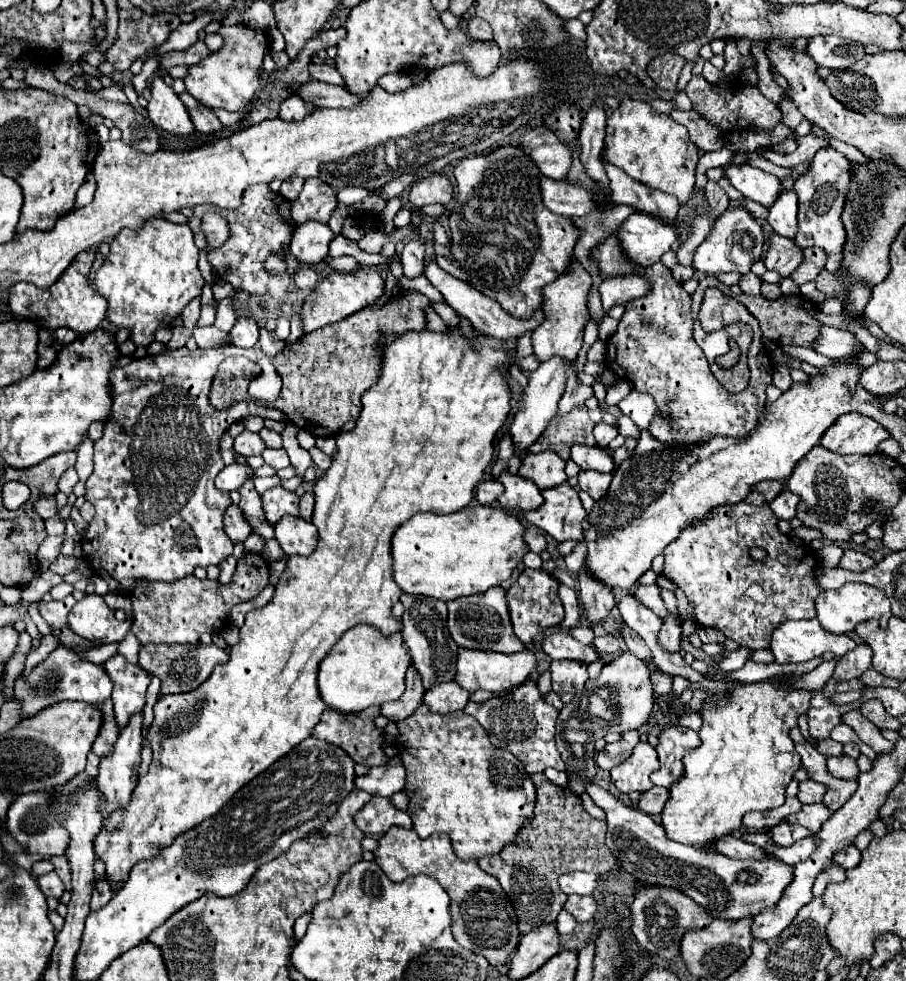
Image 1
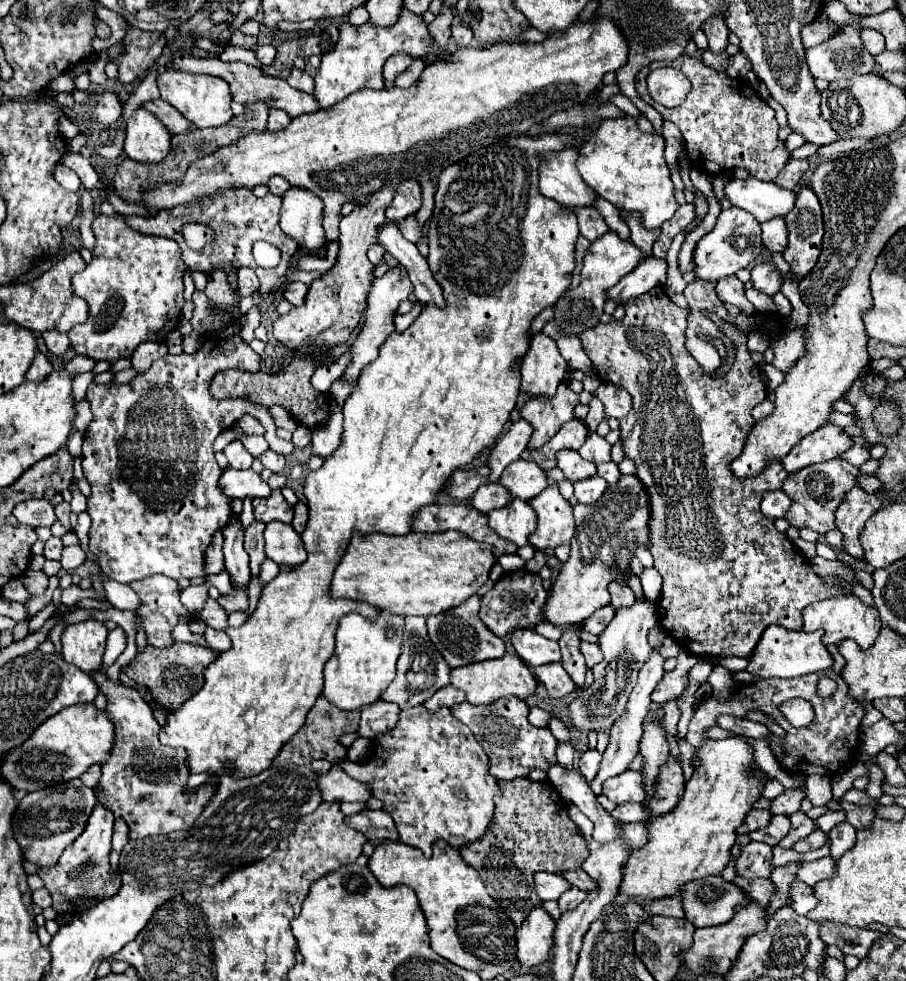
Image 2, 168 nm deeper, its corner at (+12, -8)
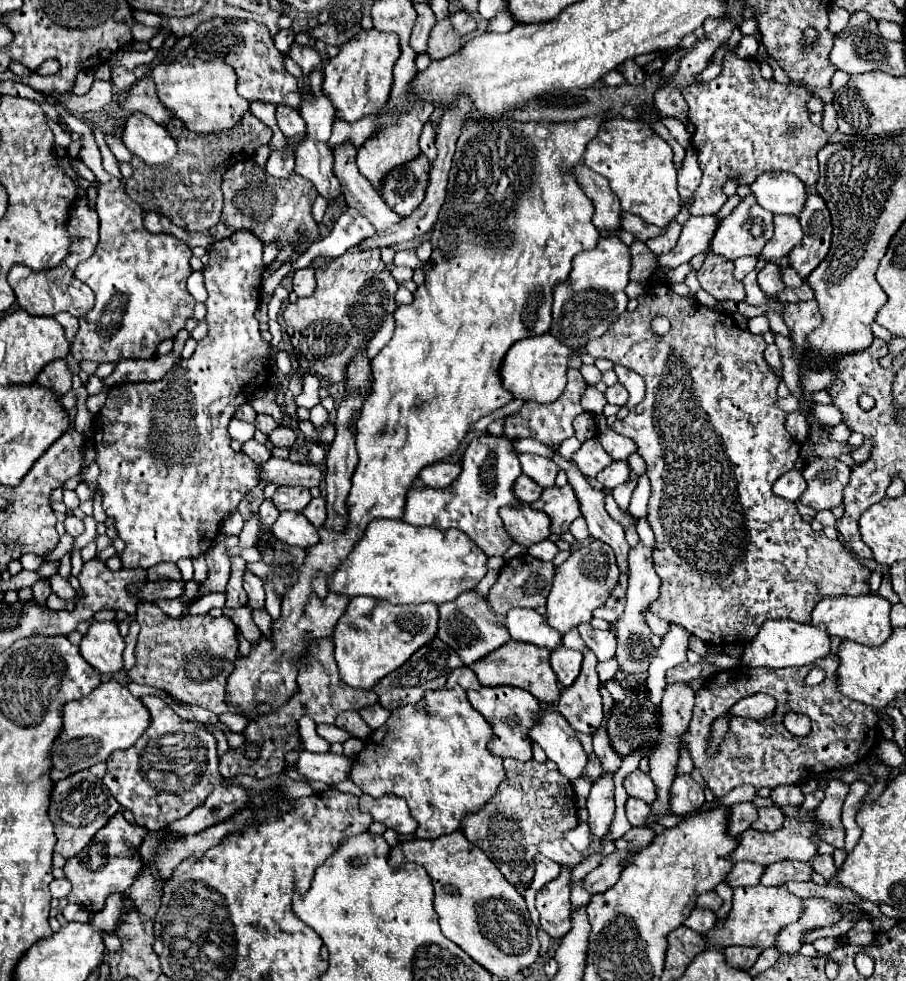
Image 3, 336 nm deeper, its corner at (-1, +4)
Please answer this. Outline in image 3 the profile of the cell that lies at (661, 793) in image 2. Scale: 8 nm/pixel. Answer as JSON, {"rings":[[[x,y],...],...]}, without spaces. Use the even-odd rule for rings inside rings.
{"rings":[[[689,775],[675,777],[669,793],[669,809],[675,815],[687,815],[697,807],[701,807],[703,803],[705,803],[703,789]]]}

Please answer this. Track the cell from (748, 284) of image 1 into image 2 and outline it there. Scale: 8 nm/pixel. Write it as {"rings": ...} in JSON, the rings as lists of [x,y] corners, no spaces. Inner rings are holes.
{"rings":[[[738,277],[720,279],[720,281],[716,283],[716,293],[718,293],[718,297],[720,297],[722,301],[736,305],[742,313],[746,313],[746,315],[754,313],[754,305],[750,305],[750,301],[746,299],[744,283],[742,283]]]}

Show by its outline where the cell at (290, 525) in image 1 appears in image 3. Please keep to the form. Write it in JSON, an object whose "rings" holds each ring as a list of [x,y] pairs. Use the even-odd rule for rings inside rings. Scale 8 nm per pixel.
{"rings":[[[283,511],[279,519],[273,523],[271,531],[277,539],[293,547],[309,549],[319,543],[319,533],[313,527],[313,523],[309,523],[307,517],[297,511]]]}

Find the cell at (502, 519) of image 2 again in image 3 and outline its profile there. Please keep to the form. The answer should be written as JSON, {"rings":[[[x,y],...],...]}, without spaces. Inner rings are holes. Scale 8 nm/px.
{"rings":[[[523,503],[521,507],[503,507],[499,515],[509,537],[525,549],[545,541],[551,535],[549,517],[543,511],[533,511],[527,503]]]}

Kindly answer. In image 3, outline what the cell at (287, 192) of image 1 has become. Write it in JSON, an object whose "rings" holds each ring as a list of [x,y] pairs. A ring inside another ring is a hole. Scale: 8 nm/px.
{"rings":[[[271,151],[269,159],[265,163],[265,171],[273,177],[279,177],[279,179],[289,177],[293,167],[295,167],[295,157],[285,151]]]}

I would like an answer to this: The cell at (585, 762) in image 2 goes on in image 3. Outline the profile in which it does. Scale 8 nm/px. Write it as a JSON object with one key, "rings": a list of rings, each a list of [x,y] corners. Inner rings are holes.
{"rings":[[[591,753],[589,755],[589,763],[587,763],[587,775],[589,775],[587,781],[593,783],[595,777],[599,777],[599,773],[601,773],[601,761],[599,761],[599,757],[595,753]]]}

